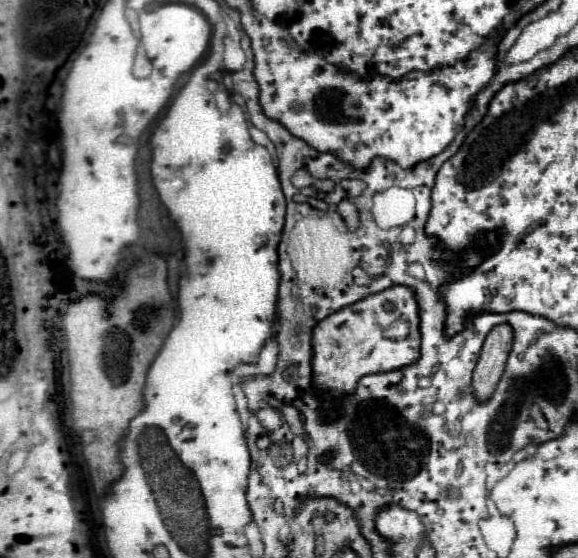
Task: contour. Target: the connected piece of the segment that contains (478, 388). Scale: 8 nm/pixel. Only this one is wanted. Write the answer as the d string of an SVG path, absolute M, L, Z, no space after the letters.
M498 324L490 330L472 378L472 388L478 400L486 400L494 392L504 372L512 342L514 342L514 328L510 324Z

